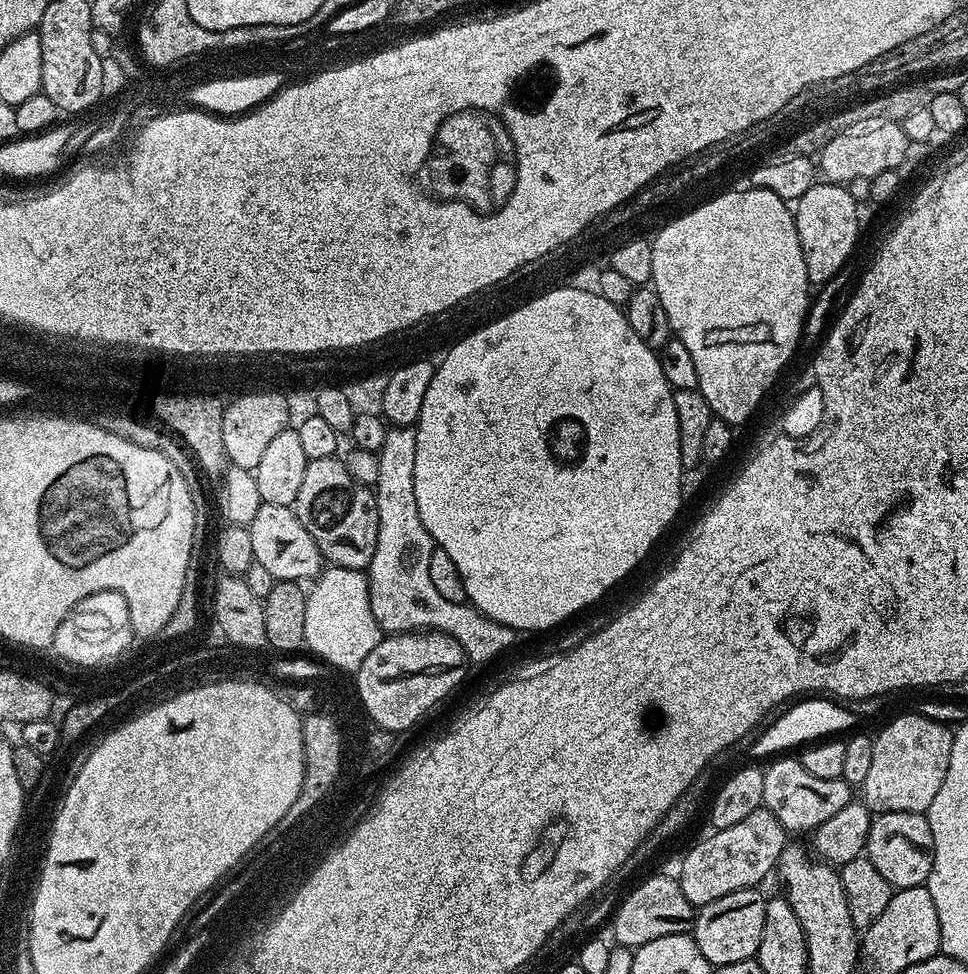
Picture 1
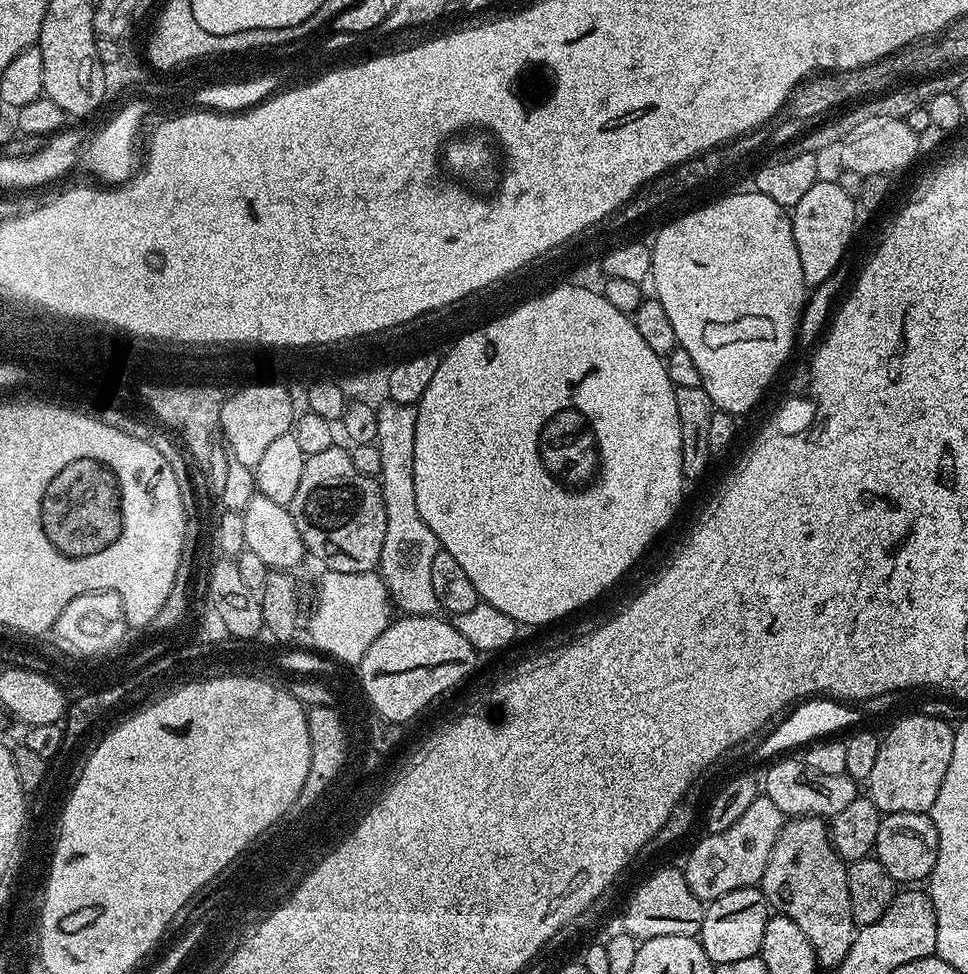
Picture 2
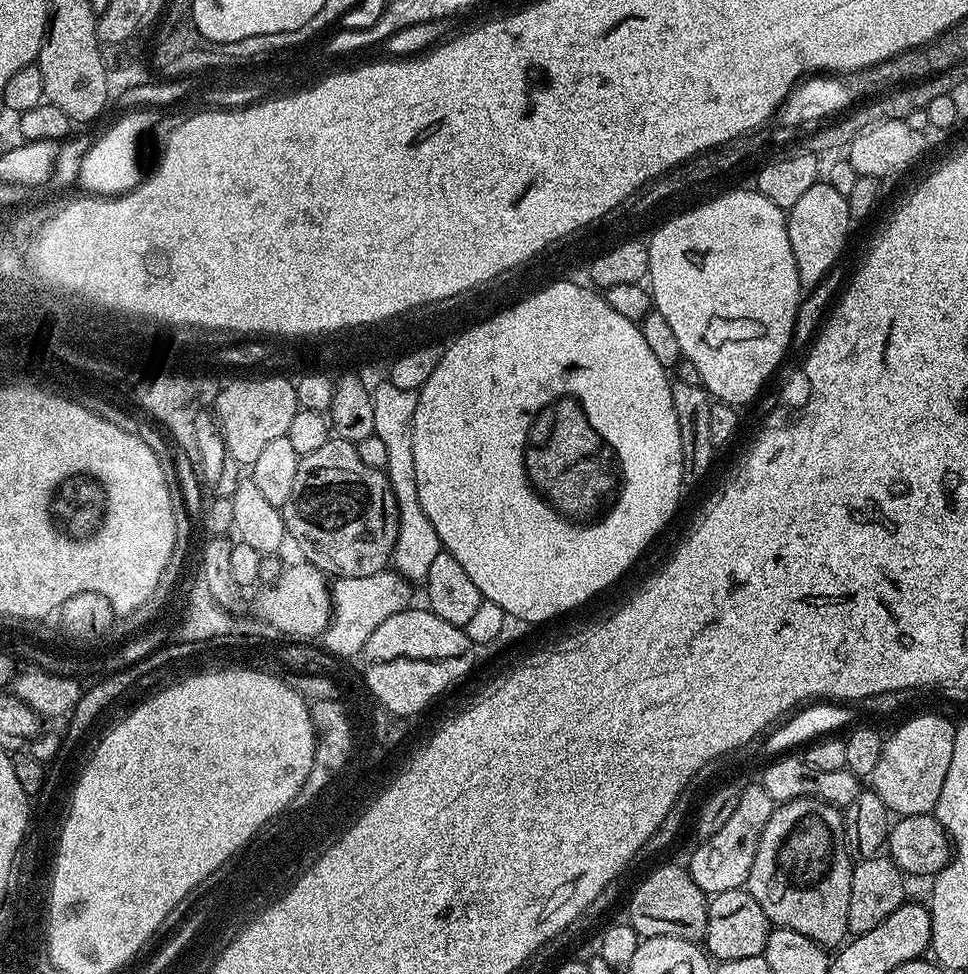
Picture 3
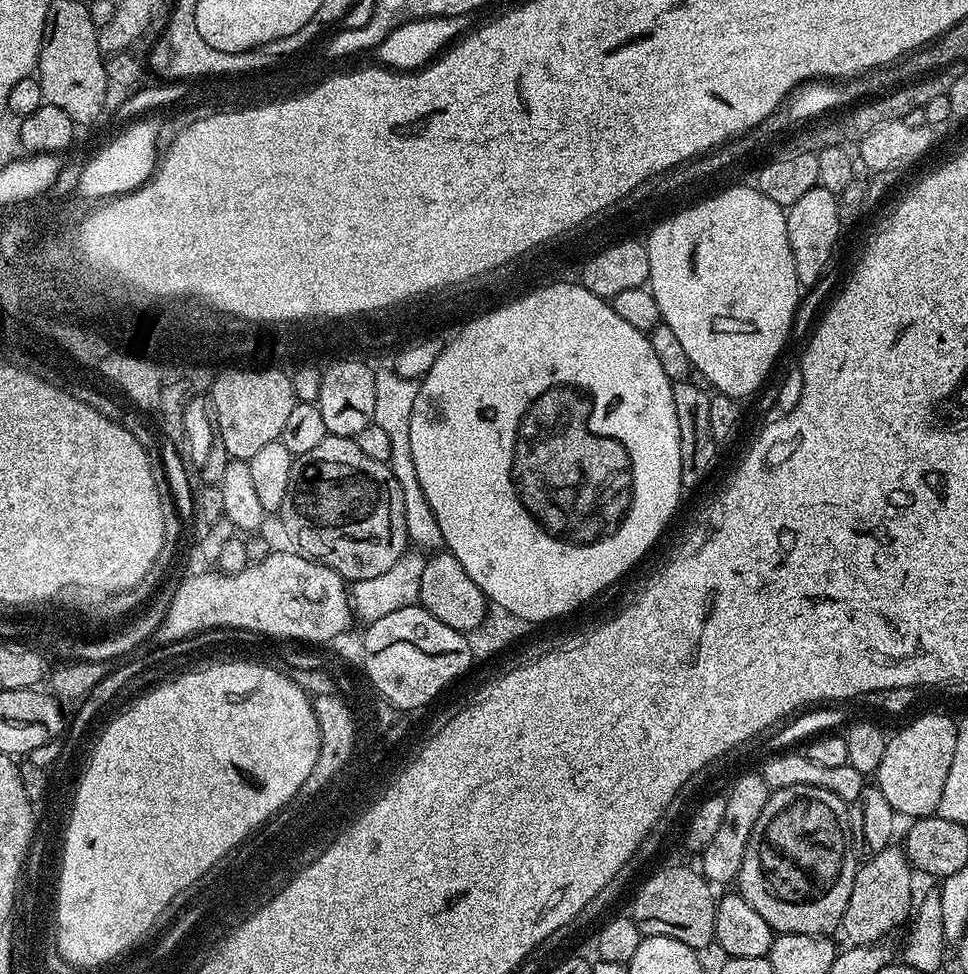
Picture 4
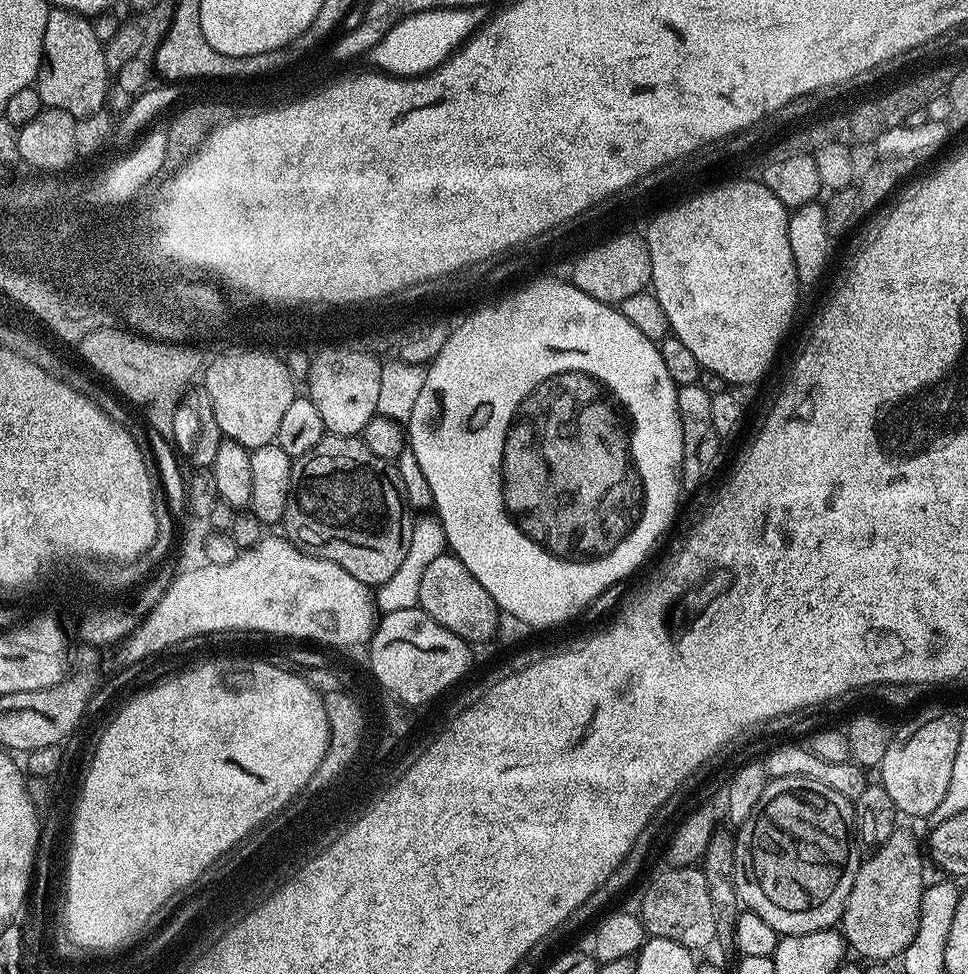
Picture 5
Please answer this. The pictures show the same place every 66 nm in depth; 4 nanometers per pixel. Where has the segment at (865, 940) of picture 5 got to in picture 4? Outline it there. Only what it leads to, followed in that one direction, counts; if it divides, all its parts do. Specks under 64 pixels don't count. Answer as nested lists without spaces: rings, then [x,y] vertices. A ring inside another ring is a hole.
[[[889,846],[881,852],[869,855],[869,860],[859,865],[854,878],[854,886],[850,890],[850,902],[846,902],[846,914],[842,925],[842,932],[849,936],[851,943],[856,946],[867,946],[881,943],[900,923],[907,921],[914,912],[914,896],[912,900],[912,876],[914,869],[908,863],[903,847]]]

